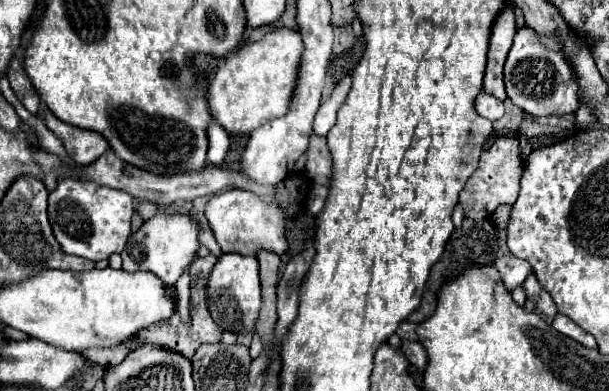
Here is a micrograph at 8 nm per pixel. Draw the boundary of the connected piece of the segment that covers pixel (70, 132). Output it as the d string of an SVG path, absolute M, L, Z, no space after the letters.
M48 109L44 111L44 123L46 127L64 143L68 155L82 165L90 165L92 161L96 161L100 155L104 155L106 151L110 151L108 141L96 133L96 131L88 131L88 129L78 129L78 127L70 127L68 123L60 121L58 117L54 117Z

